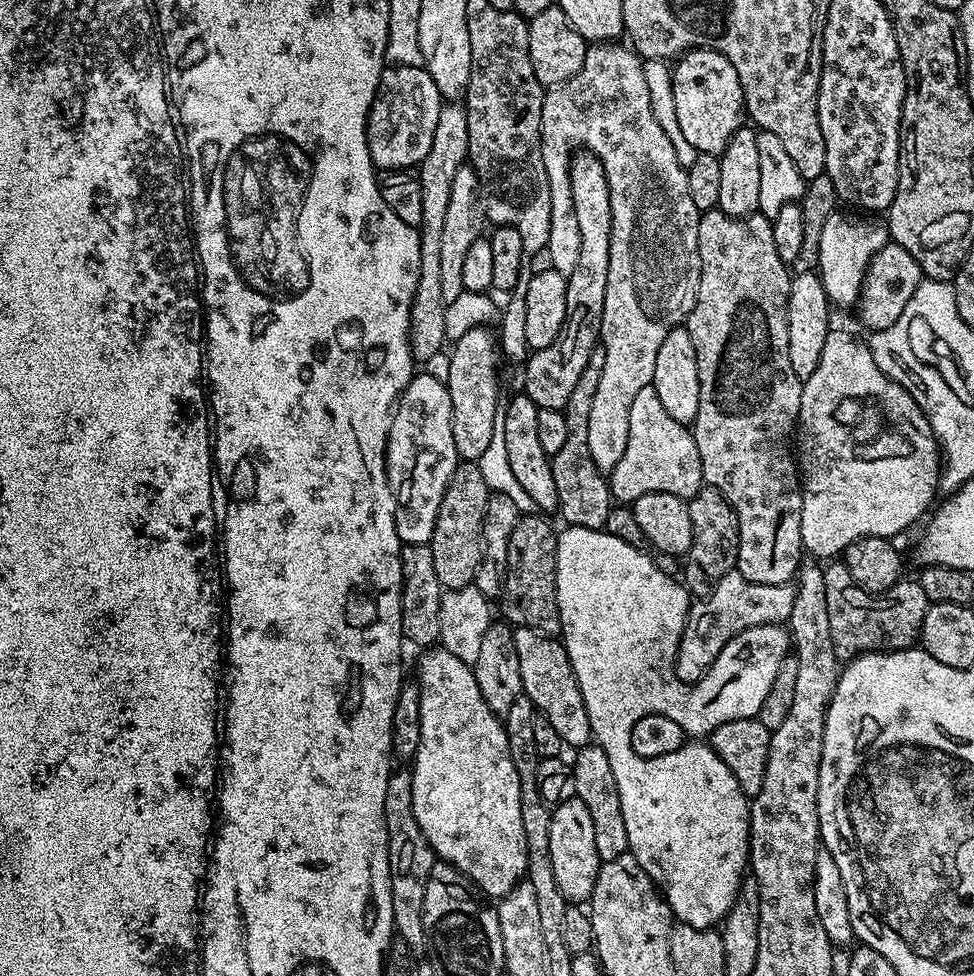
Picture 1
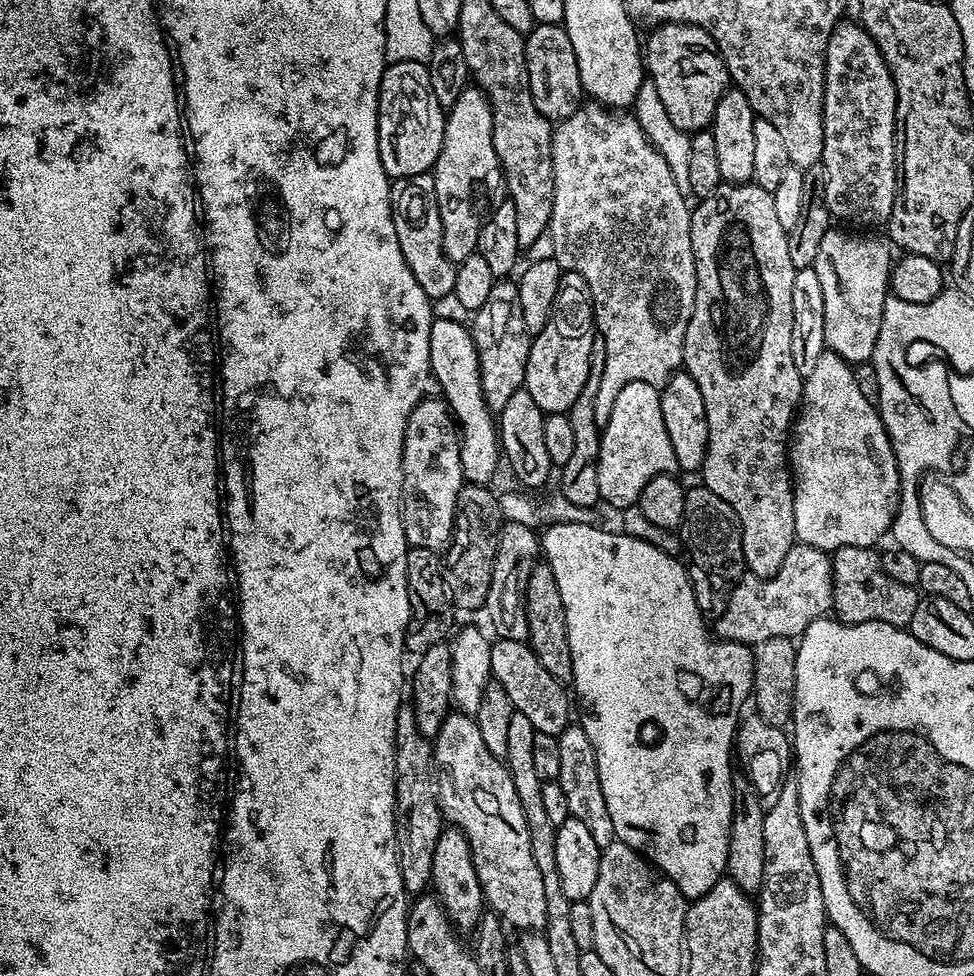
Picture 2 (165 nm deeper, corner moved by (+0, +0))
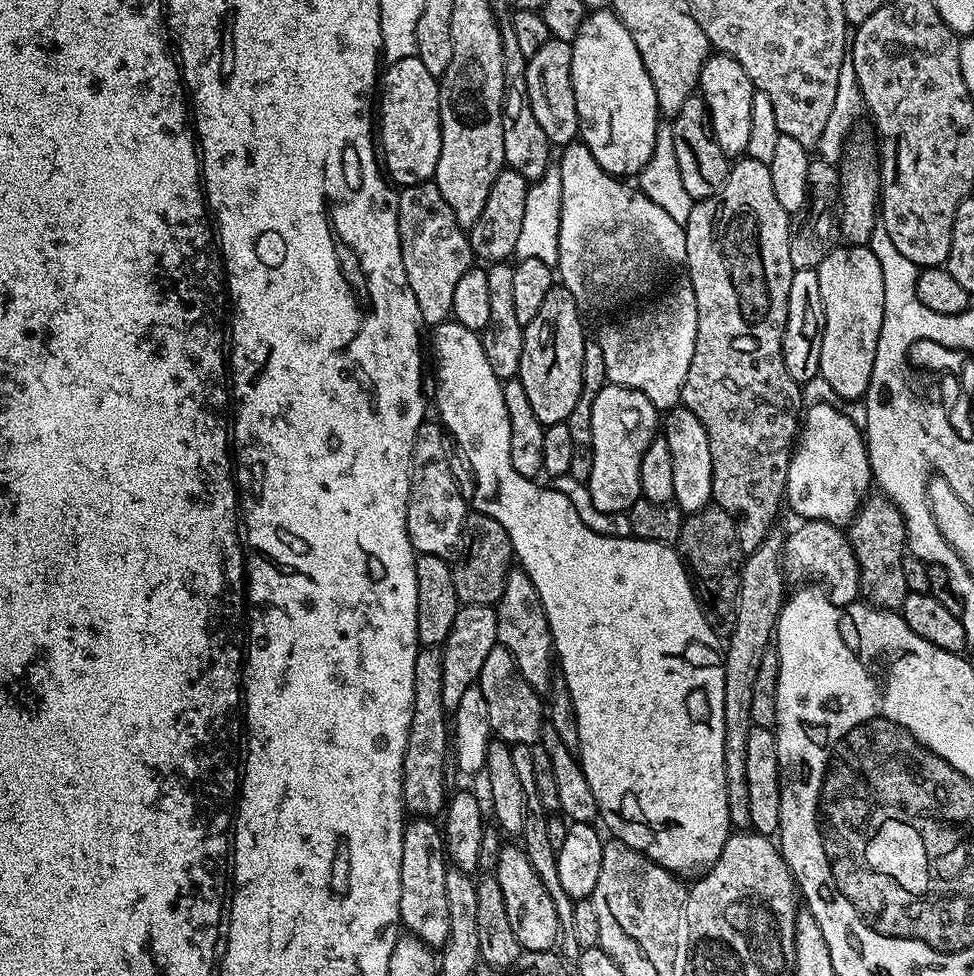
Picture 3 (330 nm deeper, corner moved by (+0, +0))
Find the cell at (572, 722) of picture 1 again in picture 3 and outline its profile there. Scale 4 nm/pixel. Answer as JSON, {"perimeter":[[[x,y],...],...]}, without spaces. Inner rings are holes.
{"perimeter":[[[496,643],[482,666],[478,687],[482,690],[482,698],[486,698],[486,714],[495,739],[503,740],[509,746],[535,745],[539,741],[540,732],[546,727],[546,704],[541,693],[535,692],[530,682],[522,678],[510,650]]]}

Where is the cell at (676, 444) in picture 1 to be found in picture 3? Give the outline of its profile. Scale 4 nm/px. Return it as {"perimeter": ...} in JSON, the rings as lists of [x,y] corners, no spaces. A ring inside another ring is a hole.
{"perimeter":[[[605,383],[604,388],[598,390],[598,398],[594,398],[594,402],[592,403],[592,449],[594,450],[594,466],[590,470],[590,478],[586,482],[586,491],[590,494],[590,498],[594,498],[594,506],[598,506],[598,510],[606,510],[607,512],[627,512],[629,506],[631,506],[634,501],[641,499],[638,470],[642,466],[642,454],[646,454],[650,442],[657,439],[657,436],[658,409],[650,402],[650,398],[646,398],[638,390],[628,388],[624,384]]]}

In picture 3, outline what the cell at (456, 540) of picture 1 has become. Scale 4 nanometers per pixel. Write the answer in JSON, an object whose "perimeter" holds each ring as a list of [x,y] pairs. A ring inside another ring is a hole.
{"perimeter":[[[475,510],[469,511],[468,517],[464,519],[462,547],[452,564],[454,590],[461,605],[495,605],[506,586],[506,578],[513,564],[512,543],[506,530],[502,530],[494,518]]]}

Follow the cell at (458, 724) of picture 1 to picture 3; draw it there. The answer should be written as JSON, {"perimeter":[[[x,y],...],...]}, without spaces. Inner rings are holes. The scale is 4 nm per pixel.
{"perimeter":[[[501,847],[494,875],[502,886],[502,894],[506,898],[506,915],[510,918],[510,927],[514,929],[521,949],[525,952],[553,951],[562,935],[558,910],[554,910],[554,898],[546,894],[546,886],[542,886],[538,870],[530,866],[530,858],[524,853],[523,847]]]}

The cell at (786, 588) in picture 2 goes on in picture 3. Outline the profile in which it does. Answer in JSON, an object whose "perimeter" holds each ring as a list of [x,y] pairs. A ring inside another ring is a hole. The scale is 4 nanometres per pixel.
{"perimeter":[[[806,520],[797,525],[792,533],[790,531],[787,533],[784,542],[782,559],[785,577],[789,581],[800,580],[796,582],[822,582],[828,599],[832,600],[834,606],[839,608],[857,603],[862,596],[860,571],[845,529],[821,520]]]}

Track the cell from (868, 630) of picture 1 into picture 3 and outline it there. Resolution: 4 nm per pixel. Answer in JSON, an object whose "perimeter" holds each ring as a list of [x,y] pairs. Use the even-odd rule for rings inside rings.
{"perimeter":[[[883,494],[869,495],[861,504],[860,509],[856,511],[856,517],[847,525],[846,535],[858,562],[860,591],[863,599],[874,608],[900,609],[909,594],[906,574],[902,574],[902,557],[906,555],[908,532],[904,528],[904,518],[894,506],[894,502],[890,502],[888,497]]]}

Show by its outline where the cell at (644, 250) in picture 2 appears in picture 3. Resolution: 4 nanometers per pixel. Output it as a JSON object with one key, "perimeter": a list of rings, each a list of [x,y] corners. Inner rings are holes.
{"perimeter":[[[681,282],[673,292],[668,292],[661,298],[660,304],[652,304],[645,310],[641,316],[628,316],[621,324],[608,324],[601,330],[598,335],[598,343],[602,346],[602,362],[606,362],[606,374],[608,375],[607,383],[624,384],[628,388],[638,390],[646,398],[650,398],[650,402],[658,410],[667,410],[675,408],[680,404],[680,388],[684,384],[686,378],[686,370],[690,370],[690,358],[694,358],[694,342],[698,338],[698,306],[694,298],[694,290],[692,285],[687,282]]]}

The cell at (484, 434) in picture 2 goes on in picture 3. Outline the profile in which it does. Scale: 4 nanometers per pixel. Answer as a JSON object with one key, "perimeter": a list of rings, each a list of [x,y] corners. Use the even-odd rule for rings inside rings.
{"perimeter":[[[451,318],[444,320],[440,324],[435,325],[431,329],[432,332],[432,356],[436,359],[436,408],[440,411],[438,417],[439,423],[446,429],[447,435],[454,441],[458,447],[464,451],[464,456],[468,459],[468,464],[472,467],[472,496],[470,492],[470,504],[475,511],[486,514],[490,518],[494,518],[494,522],[499,522],[502,530],[506,530],[506,534],[512,543],[513,557],[518,561],[519,567],[530,578],[530,582],[534,582],[534,590],[538,590],[538,594],[542,598],[542,606],[546,610],[546,618],[550,626],[550,634],[552,635],[552,647],[554,649],[555,659],[558,661],[559,675],[566,682],[566,686],[570,690],[570,698],[574,702],[574,714],[578,718],[578,742],[580,747],[578,749],[578,759],[582,770],[586,774],[586,782],[590,782],[590,790],[594,790],[594,798],[596,799],[596,810],[599,819],[604,819],[604,824],[609,828],[611,835],[622,841],[626,846],[630,846],[634,850],[638,850],[644,856],[649,856],[654,862],[661,864],[667,872],[672,872],[674,875],[681,878],[699,878],[705,876],[707,872],[714,866],[714,862],[718,862],[718,854],[722,854],[722,850],[726,846],[730,835],[730,825],[728,823],[728,807],[726,806],[726,770],[724,769],[724,735],[726,734],[726,722],[724,721],[724,691],[726,690],[726,678],[724,677],[724,666],[721,663],[722,652],[721,649],[716,649],[715,644],[718,644],[717,636],[707,624],[704,617],[704,612],[701,608],[701,603],[697,599],[697,591],[694,587],[693,581],[690,579],[690,573],[686,567],[685,561],[682,559],[679,551],[675,547],[659,544],[658,542],[650,542],[649,540],[637,540],[632,536],[626,538],[610,538],[598,534],[594,530],[590,530],[583,522],[582,518],[578,518],[578,510],[574,510],[574,506],[570,506],[570,498],[566,494],[562,494],[557,488],[545,486],[539,488],[536,485],[535,479],[518,474],[518,470],[514,470],[514,465],[510,463],[510,418],[506,414],[506,398],[504,397],[504,385],[502,381],[496,377],[494,370],[490,367],[490,362],[486,358],[486,350],[484,349],[484,341],[481,333],[470,330],[466,326],[462,326],[458,321]]]}

